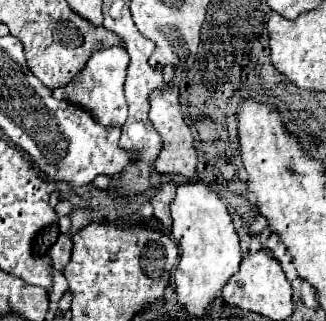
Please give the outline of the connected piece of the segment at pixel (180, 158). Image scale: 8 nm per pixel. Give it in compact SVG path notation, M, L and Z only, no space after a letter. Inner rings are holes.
M163 88L161 92L153 92L151 94L151 110L149 110L149 120L153 122L155 130L159 132L161 140L163 140L163 150L155 162L155 170L159 174L169 174L169 176L183 176L185 180L191 180L195 176L195 168L197 168L197 152L193 146L193 136L191 136L191 128L185 124L183 114L181 114L181 106L179 106L179 90L169 90Z

